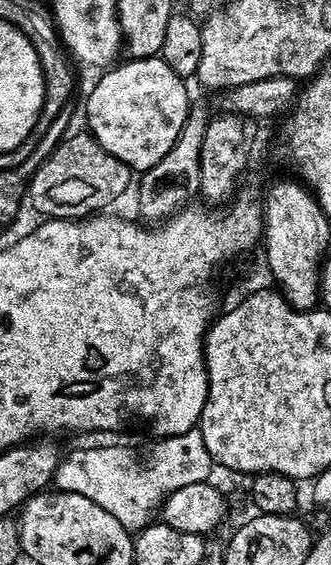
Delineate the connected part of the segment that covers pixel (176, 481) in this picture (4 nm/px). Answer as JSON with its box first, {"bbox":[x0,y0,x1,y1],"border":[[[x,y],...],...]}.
{"bbox":[53,427,215,530],"border":[[[200,427],[187,430],[178,436],[167,436],[156,441],[157,445],[149,452],[146,460],[140,460],[129,448],[120,448],[117,444],[105,444],[102,448],[77,448],[74,452],[66,451],[57,463],[57,473],[53,475],[53,484],[62,492],[83,494],[83,498],[91,498],[95,506],[103,506],[107,514],[119,518],[124,528],[140,530],[154,519],[161,503],[175,490],[182,486],[195,486],[206,483],[209,475],[215,471],[211,454],[207,454],[207,446],[203,446],[203,434]]]}

